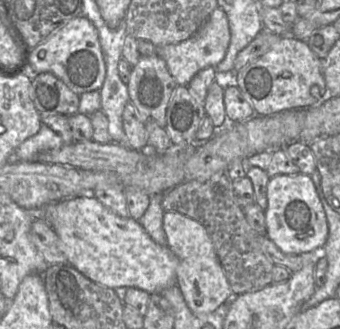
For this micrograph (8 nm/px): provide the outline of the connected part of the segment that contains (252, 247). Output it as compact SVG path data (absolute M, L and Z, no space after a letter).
M218 173L207 181L184 180L158 195L161 195L161 206L165 212L178 212L206 228L233 294L257 291L273 283L274 265L286 267L294 273L309 262L317 262L315 252L284 253L266 234L253 229L235 202L232 181L226 173Z

